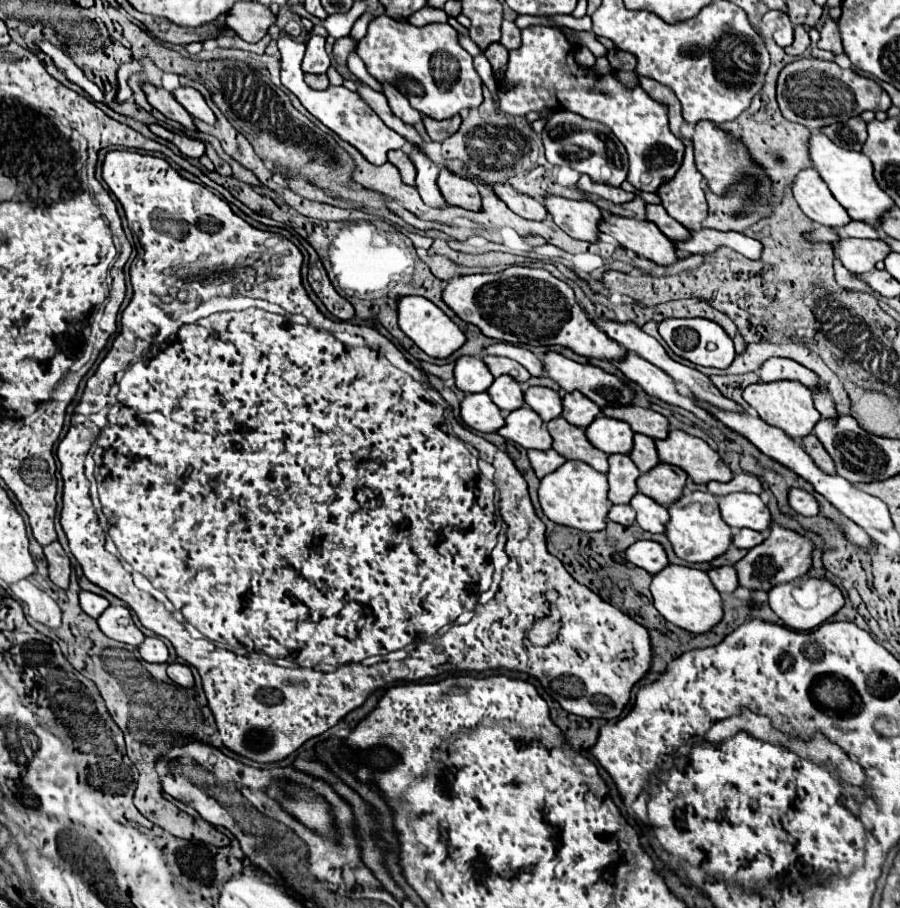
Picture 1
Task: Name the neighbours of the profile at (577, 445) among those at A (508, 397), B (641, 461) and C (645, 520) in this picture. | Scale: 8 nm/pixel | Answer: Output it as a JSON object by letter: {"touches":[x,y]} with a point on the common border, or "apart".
{"A":"apart","B":"apart","C":"apart"}

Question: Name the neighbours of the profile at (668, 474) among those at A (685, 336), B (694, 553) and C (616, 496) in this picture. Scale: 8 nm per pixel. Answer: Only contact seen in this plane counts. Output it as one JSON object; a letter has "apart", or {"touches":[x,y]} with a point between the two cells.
{"A":"apart","B":{"touches":[676,500]},"C":{"touches":[636,484]}}

